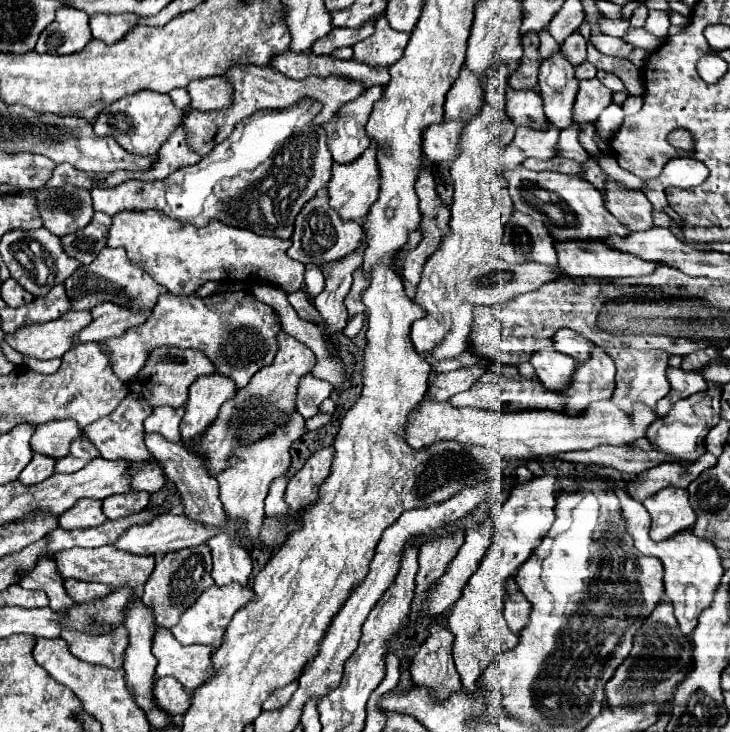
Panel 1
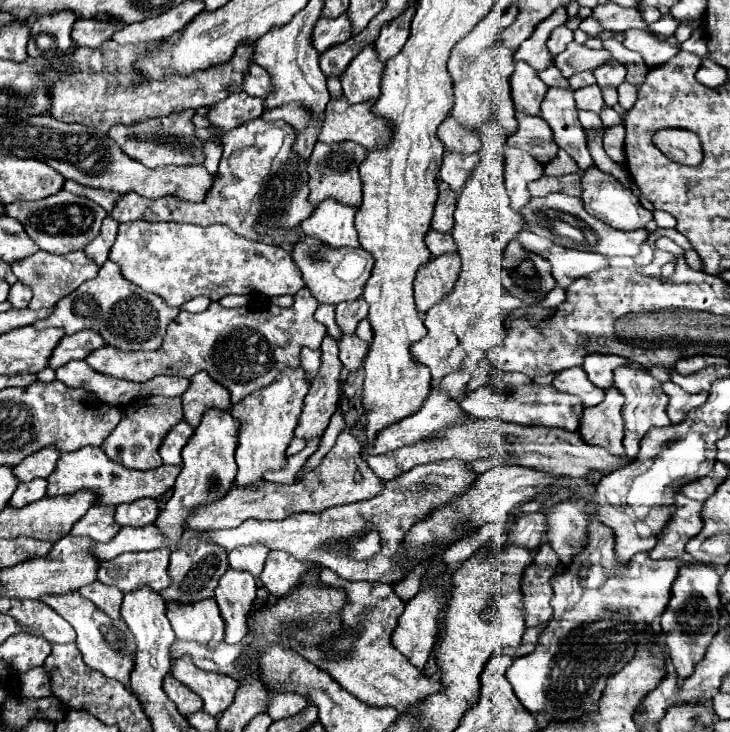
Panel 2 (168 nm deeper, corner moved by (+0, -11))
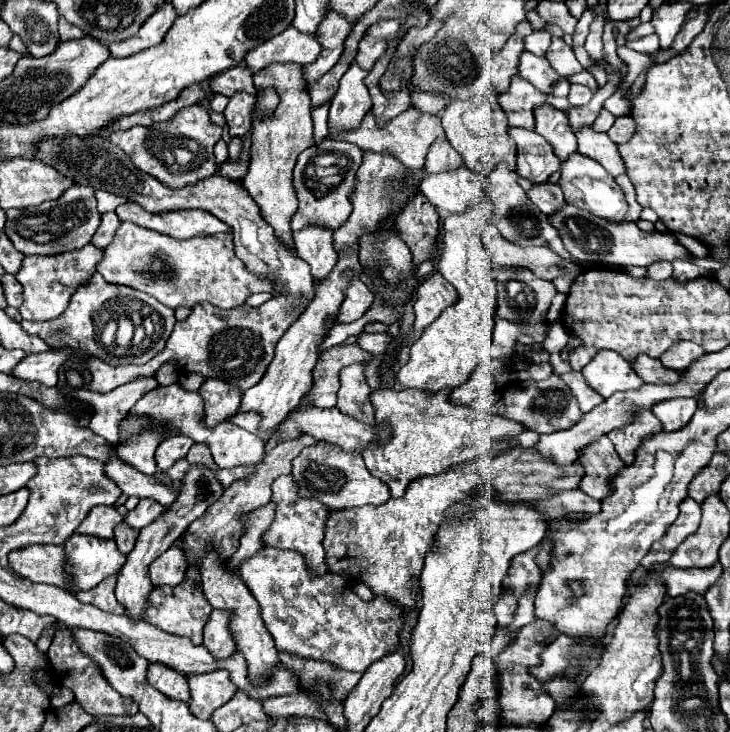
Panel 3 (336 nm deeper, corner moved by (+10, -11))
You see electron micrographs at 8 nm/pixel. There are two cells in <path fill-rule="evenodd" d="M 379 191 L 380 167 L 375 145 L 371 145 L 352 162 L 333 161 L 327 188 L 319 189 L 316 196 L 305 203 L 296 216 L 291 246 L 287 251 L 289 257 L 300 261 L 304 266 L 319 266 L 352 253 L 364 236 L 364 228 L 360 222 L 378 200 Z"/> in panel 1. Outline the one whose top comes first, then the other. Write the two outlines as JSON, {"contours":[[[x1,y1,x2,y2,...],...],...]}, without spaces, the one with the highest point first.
{"contours":[[[371,145,352,162,332,162,331,180,327,183,327,192,330,197,329,204,338,212,340,218,362,222,365,215,370,212,372,204,378,200,379,191,380,167,375,145]],[[327,188,319,189,316,196,305,203,296,216,291,246,287,253,291,259,300,261,304,266,319,266,325,262,336,261,345,257,359,246,360,240,364,236,362,223,352,219,340,218,338,212,330,206,329,200]]]}

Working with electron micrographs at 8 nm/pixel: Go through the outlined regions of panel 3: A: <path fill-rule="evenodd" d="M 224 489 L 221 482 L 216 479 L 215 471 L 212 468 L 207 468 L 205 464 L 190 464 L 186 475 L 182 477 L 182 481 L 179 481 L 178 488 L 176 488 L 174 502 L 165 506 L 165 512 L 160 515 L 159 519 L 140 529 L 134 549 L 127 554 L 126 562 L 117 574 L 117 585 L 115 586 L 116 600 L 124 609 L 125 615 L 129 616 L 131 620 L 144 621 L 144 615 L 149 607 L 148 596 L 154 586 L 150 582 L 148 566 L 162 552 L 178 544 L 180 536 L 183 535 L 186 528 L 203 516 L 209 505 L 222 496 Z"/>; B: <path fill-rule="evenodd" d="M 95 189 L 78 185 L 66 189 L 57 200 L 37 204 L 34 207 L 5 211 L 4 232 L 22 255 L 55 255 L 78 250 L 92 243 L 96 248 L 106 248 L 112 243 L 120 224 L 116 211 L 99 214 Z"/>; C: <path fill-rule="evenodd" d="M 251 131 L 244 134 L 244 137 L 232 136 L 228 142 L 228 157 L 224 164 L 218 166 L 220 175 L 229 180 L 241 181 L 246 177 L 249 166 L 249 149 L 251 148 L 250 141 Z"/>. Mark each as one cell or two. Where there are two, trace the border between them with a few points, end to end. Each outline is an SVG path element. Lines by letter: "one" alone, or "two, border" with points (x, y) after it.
A: one
B: two, border (101, 214), (100, 223), (90, 238), (91, 242)
C: two, border (243, 137), (242, 150), (238, 158), (236, 160), (227, 160)

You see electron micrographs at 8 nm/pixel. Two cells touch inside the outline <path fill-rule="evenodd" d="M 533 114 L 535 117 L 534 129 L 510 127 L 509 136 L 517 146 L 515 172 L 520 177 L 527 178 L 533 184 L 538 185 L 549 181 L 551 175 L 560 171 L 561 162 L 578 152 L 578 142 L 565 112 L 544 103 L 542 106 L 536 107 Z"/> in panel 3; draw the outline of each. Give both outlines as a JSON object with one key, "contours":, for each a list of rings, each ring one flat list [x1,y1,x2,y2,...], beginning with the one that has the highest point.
{"contours":[[[544,103,536,107,533,114,535,117,533,130,550,142,554,154,561,162,578,152,575,131,571,129,565,112]],[[510,127,509,136,517,146,517,161,515,172,522,178,527,178,533,184,546,183,550,176,560,171,561,161,554,154,550,142,533,129]]]}

